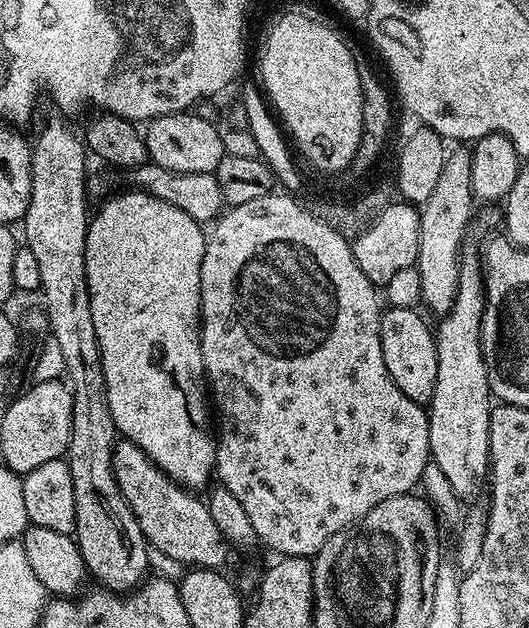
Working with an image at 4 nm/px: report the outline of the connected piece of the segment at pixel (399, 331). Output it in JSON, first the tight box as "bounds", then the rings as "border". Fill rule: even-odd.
{"bounds":[379,307,437,406],"border":[[[387,307],[379,318],[381,355],[385,355],[385,367],[397,383],[397,387],[413,403],[430,406],[433,390],[437,387],[437,347],[432,326],[427,326],[418,308]]]}

